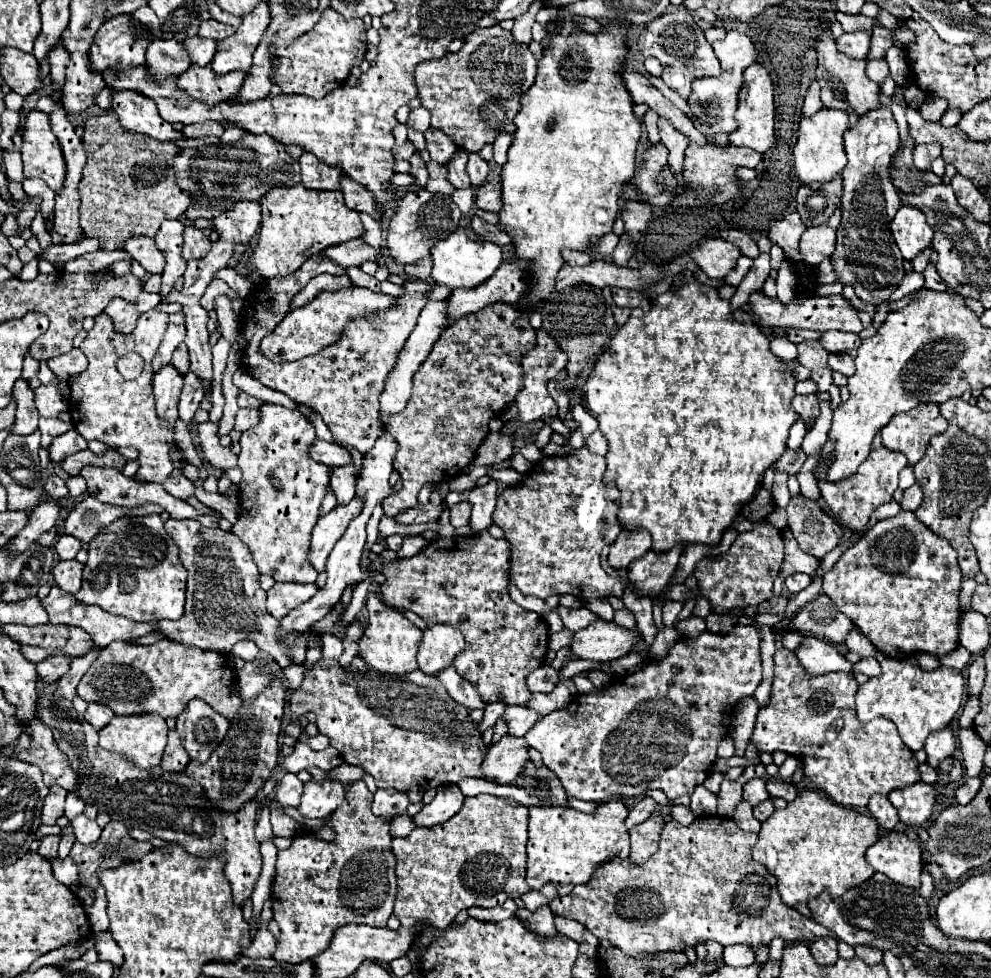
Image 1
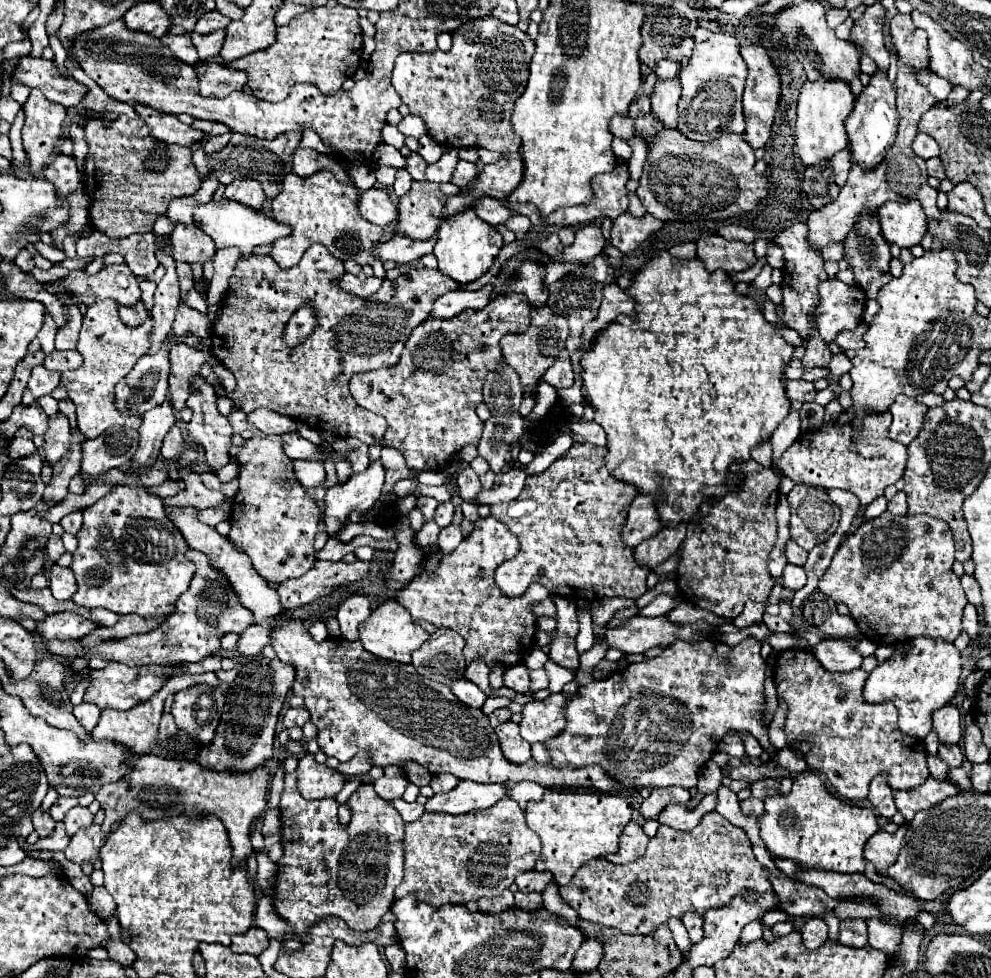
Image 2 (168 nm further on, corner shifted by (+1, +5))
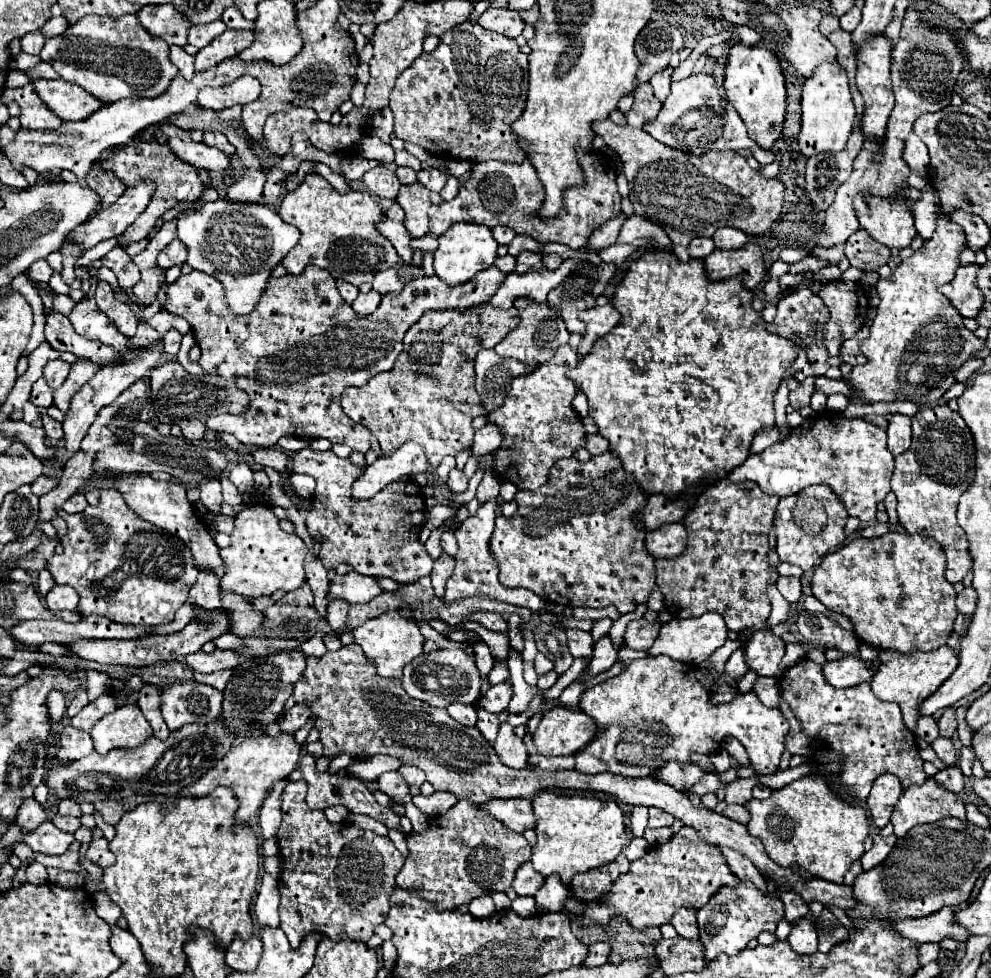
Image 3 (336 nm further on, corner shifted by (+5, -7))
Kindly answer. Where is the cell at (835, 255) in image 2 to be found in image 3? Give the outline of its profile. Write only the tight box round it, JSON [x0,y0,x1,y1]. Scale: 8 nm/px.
[813,243,845,264]

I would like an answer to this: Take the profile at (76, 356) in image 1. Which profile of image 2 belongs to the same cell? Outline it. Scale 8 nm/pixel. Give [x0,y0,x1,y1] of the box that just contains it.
[43,350,83,372]

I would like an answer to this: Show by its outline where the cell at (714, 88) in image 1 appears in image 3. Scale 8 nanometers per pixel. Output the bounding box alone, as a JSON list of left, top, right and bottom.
[643,72,775,166]

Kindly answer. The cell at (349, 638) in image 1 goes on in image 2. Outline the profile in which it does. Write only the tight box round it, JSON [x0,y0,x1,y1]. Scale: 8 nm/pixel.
[337,594,371,642]

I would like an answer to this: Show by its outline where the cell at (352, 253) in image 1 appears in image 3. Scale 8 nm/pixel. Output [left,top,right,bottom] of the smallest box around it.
[411,150,621,252]

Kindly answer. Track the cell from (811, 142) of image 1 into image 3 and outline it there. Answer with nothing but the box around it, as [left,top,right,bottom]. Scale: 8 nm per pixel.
[799,62,857,158]

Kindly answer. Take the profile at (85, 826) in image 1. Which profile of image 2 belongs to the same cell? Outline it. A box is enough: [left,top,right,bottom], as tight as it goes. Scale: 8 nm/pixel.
[65,806,93,836]

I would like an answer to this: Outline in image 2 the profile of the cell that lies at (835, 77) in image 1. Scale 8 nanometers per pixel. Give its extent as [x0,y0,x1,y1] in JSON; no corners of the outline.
[777,2,861,84]

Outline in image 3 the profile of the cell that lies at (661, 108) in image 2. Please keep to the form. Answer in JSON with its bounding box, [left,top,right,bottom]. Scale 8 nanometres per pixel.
[649,64,673,102]

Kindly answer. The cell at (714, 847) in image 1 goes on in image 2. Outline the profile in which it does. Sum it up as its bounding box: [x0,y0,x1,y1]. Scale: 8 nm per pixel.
[559,812,773,934]

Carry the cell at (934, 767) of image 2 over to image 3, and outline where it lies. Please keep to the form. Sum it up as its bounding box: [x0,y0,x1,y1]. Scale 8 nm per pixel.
[935,768,965,794]

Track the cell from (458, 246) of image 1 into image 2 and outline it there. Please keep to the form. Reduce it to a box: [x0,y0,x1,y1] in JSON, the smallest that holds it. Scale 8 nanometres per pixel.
[433,208,503,284]

